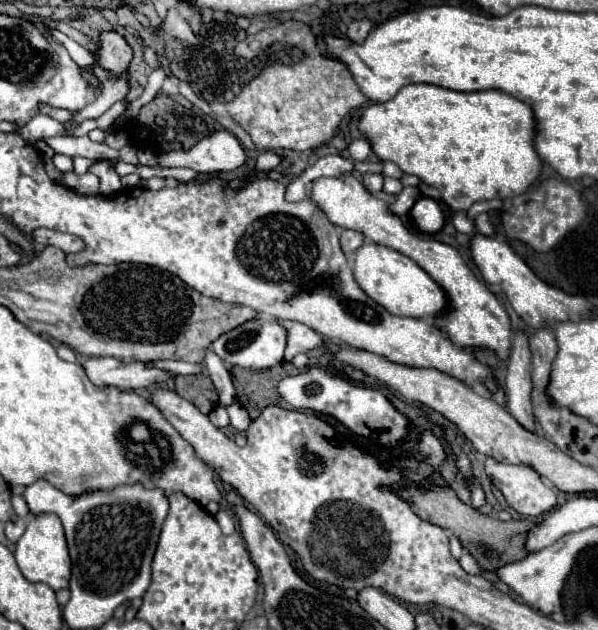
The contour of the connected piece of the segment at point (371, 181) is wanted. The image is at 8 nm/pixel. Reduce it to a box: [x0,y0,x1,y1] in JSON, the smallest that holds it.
[362,173,384,193]

